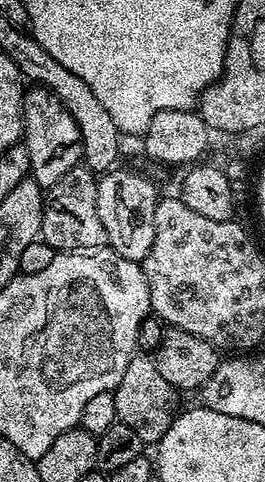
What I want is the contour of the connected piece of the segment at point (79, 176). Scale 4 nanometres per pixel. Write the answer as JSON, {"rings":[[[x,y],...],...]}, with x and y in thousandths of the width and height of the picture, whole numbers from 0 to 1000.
{"rings":[[[287,344],[230,361],[196,390],[174,392],[155,496],[200,510],[211,525],[374,519],[404,506],[396,469],[381,469],[381,450],[366,444],[370,384],[362,359],[325,344]]]}

